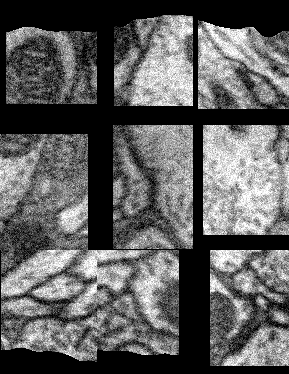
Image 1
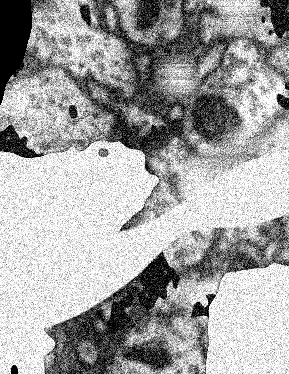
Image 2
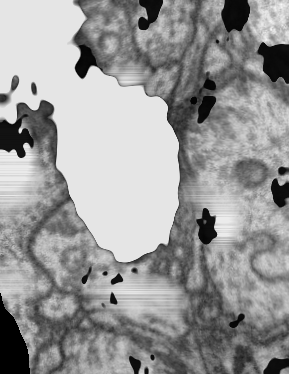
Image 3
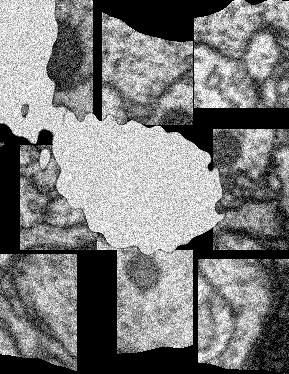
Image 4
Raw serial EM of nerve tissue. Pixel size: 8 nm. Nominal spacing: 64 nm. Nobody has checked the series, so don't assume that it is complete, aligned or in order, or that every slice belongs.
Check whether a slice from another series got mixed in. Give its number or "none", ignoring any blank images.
1

